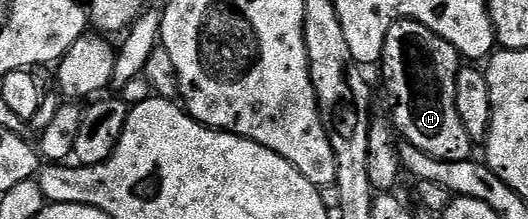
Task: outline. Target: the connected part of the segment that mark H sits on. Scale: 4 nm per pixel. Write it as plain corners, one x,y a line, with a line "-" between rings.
404,20
395,22
393,28
385,36
385,48
381,59
383,66
383,86
387,89
387,102
391,105
390,121
400,135
404,134
406,145
415,146
421,152
433,156
437,160
460,162
471,158
473,143
465,132
465,124
461,124
461,116
457,116
457,76
461,69
461,55
449,40
437,36
425,24

